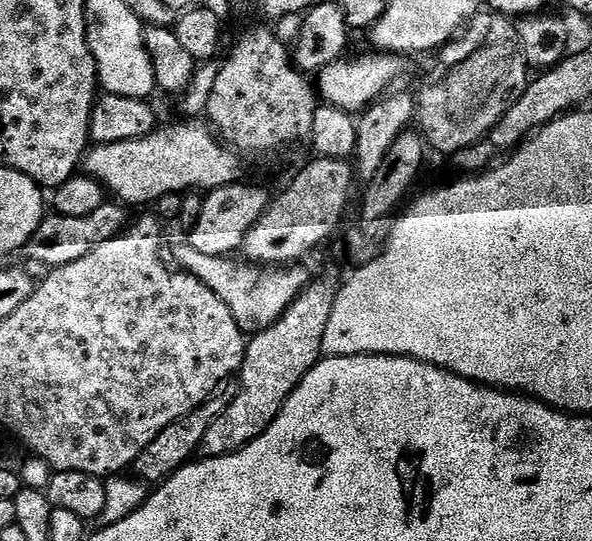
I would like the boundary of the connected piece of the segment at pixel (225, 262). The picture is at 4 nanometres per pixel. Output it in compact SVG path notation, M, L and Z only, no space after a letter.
M183 244L175 250L174 265L205 284L205 288L209 288L209 292L233 312L233 320L237 320L244 335L254 336L274 324L287 311L289 304L297 300L300 292L309 285L309 273L303 264L258 266L235 260L231 256L205 256L190 244Z

